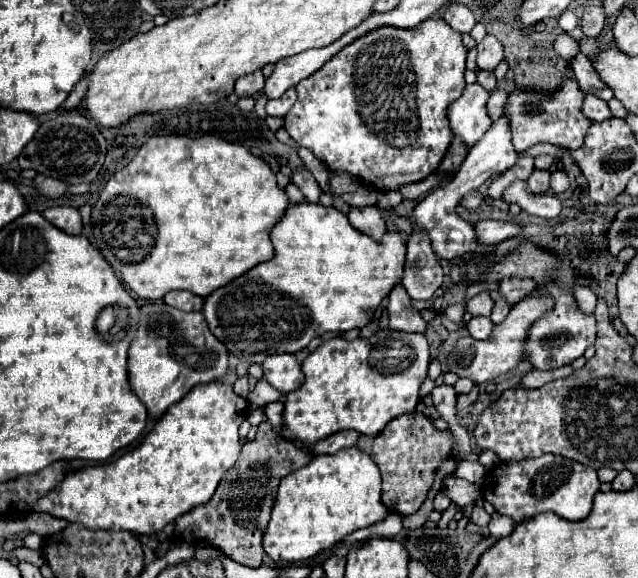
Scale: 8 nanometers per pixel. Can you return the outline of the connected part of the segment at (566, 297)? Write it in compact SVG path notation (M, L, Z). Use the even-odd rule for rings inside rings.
M555 283L539 285L537 293L547 293L553 299L553 309L539 317L527 331L523 359L529 361L535 369L549 371L563 365L571 365L577 357L585 353L585 349L595 341L595 315L587 315L579 309L577 299L567 289L557 287Z

